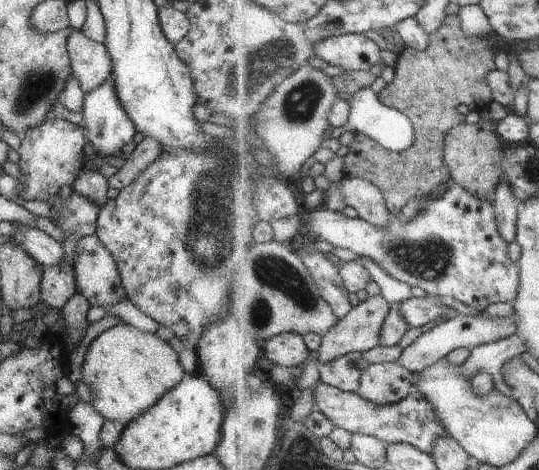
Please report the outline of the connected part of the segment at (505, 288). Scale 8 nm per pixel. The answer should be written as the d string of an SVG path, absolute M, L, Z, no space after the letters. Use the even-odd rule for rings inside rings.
M451 183L444 191L425 201L412 220L402 220L401 213L392 215L386 226L376 226L360 216L348 217L341 211L325 208L307 213L304 230L317 239L331 243L334 247L348 248L359 257L371 258L392 278L410 286L418 286L429 295L450 300L455 298L465 305L482 312L495 302L514 304L521 294L521 268L512 260L509 242L499 231L493 197L483 199L468 192L458 183Z

